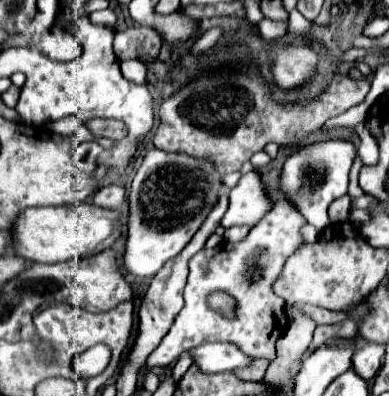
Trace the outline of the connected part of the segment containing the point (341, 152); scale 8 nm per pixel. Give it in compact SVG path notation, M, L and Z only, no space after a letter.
M325 141L325 143L311 143L297 147L297 151L285 161L281 185L279 189L295 201L307 223L311 223L317 231L323 231L331 225L329 221L329 205L337 199L347 195L347 183L349 183L349 169L353 165L353 159L357 157L357 149L353 143L347 141Z

